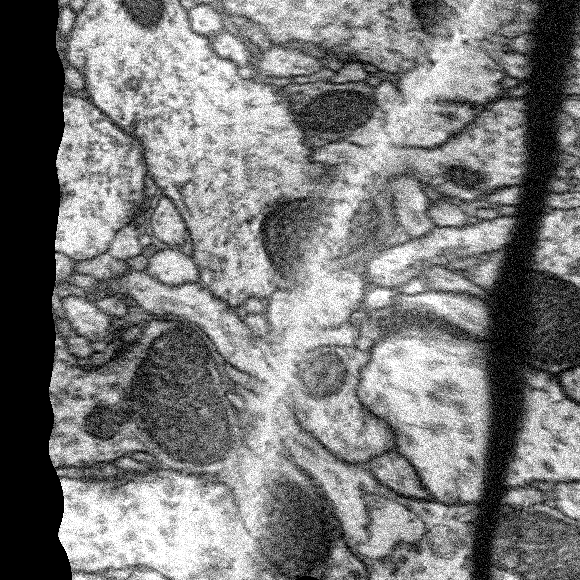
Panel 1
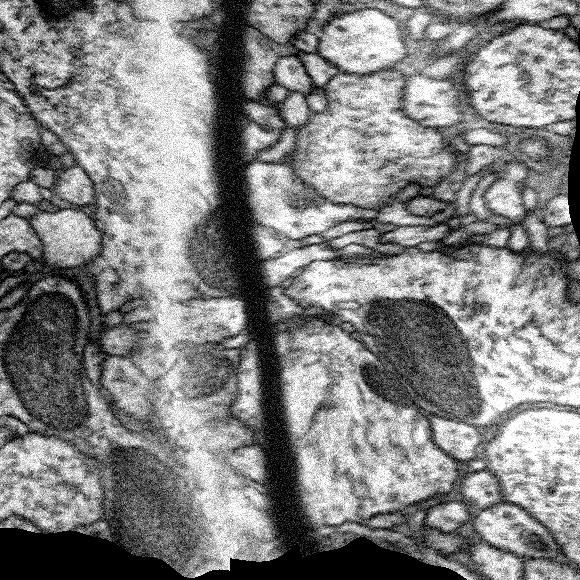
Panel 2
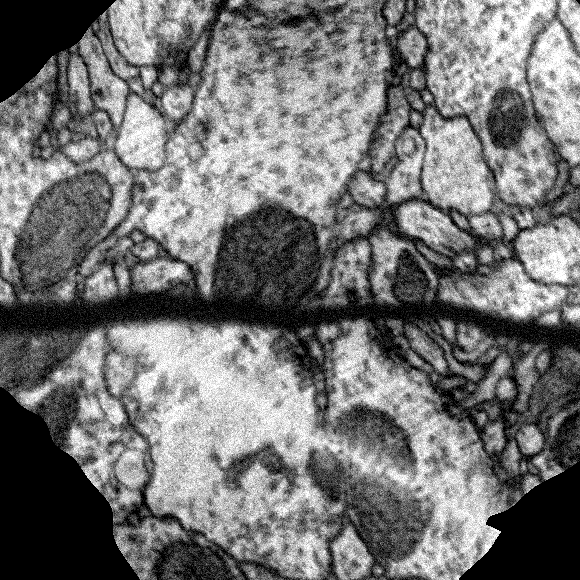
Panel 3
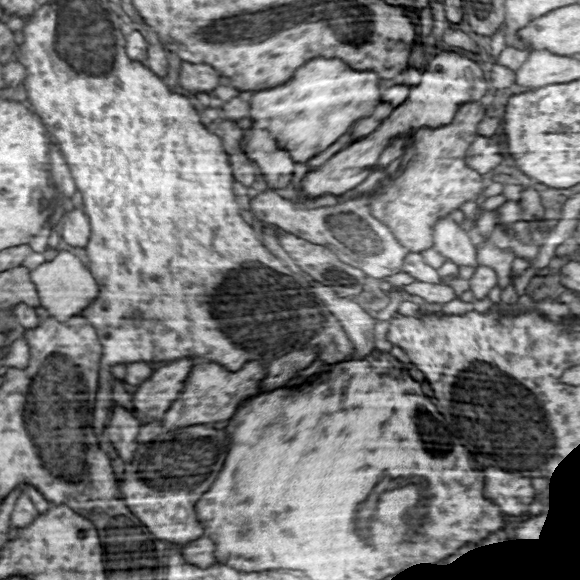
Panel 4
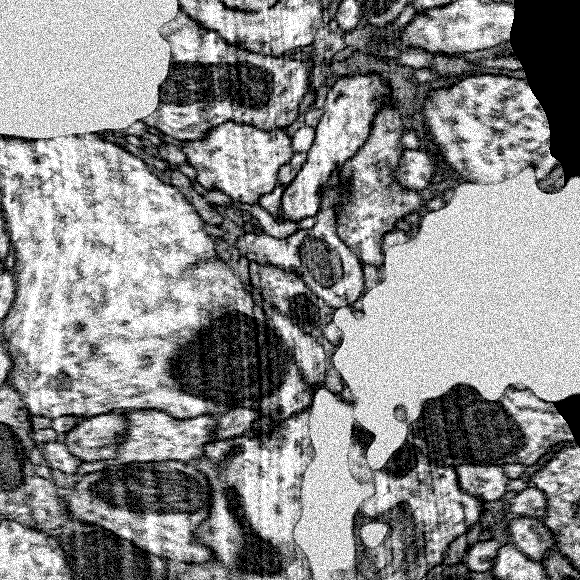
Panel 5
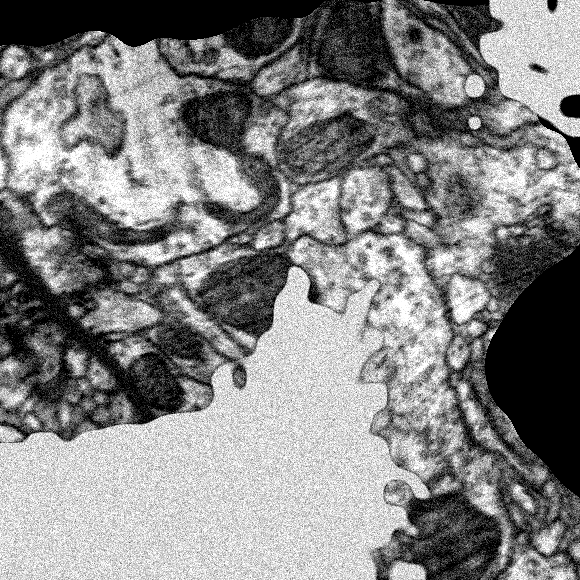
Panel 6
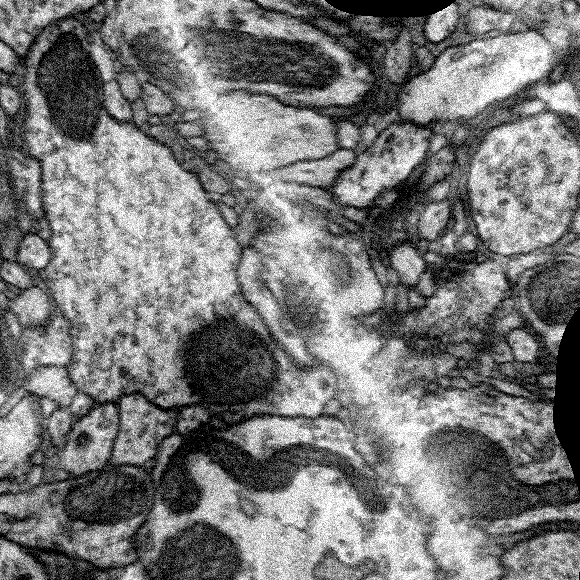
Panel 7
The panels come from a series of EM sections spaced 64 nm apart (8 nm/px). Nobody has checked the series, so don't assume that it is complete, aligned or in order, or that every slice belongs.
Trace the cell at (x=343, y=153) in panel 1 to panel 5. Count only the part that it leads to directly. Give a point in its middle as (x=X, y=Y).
(x=328, y=267)

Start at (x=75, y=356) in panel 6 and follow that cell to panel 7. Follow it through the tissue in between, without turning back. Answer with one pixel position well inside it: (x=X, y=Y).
(x=427, y=284)

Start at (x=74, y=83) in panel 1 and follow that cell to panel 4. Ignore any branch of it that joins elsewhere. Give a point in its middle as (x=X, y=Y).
(x=14, y=73)

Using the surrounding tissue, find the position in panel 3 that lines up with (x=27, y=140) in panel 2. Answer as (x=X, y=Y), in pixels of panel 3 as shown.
(x=183, y=44)

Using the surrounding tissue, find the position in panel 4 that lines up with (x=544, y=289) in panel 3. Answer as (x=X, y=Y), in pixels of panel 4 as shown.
(x=458, y=122)

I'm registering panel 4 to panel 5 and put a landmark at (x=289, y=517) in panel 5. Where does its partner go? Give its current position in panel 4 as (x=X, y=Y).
(x=295, y=478)

